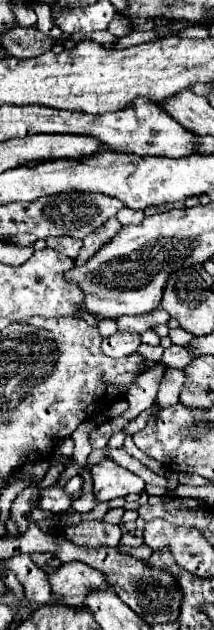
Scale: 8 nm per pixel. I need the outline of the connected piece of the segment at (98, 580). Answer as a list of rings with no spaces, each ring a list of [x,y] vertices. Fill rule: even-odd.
[[[82,561],[60,565],[58,571],[48,573],[48,581],[52,587],[52,595],[62,597],[64,603],[72,607],[82,607],[86,597],[94,591],[112,591],[106,575]]]

